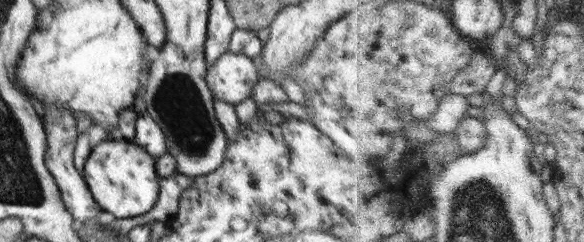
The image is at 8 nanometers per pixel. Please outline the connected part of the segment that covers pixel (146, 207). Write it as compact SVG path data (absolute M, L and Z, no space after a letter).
M104 140L91 149L85 166L84 179L94 201L110 218L128 219L148 213L156 205L159 196L159 180L156 158L143 147L128 140Z

